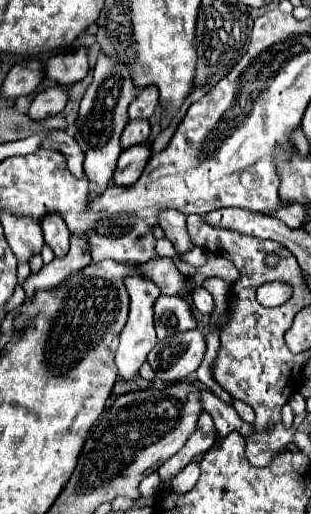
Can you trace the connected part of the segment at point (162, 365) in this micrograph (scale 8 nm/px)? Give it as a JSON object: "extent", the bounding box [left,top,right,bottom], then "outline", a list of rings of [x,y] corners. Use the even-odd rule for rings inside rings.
{"extent":[147,328,205,382],"outline":[[[195,328],[157,342],[157,346],[147,356],[147,362],[159,380],[179,382],[201,366],[205,350],[205,336]]]}

